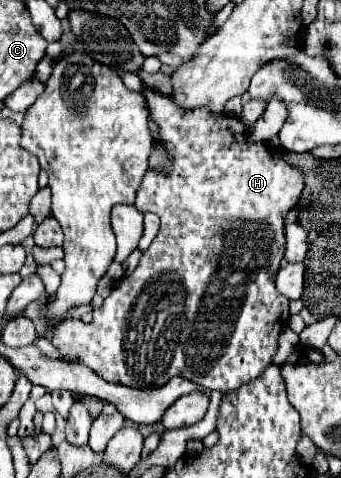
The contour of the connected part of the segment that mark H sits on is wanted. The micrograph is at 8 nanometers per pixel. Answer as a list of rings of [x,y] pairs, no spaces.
[[[145,89],[145,99],[151,111],[151,117],[157,121],[159,131],[161,131],[161,139],[165,143],[165,147],[173,153],[175,163],[173,163],[173,173],[171,177],[163,177],[157,175],[155,171],[147,171],[147,175],[143,177],[143,183],[137,191],[137,201],[135,207],[141,213],[155,213],[161,219],[161,227],[157,237],[153,239],[151,247],[143,253],[137,269],[129,275],[123,277],[115,283],[111,295],[103,301],[103,305],[99,309],[93,311],[93,321],[89,325],[85,325],[81,319],[65,319],[61,323],[55,325],[53,329],[53,345],[55,349],[61,353],[61,359],[67,363],[81,363],[87,365],[89,369],[93,369],[99,377],[103,377],[109,383],[121,383],[127,387],[139,387],[139,389],[155,389],[165,385],[171,377],[181,375],[209,391],[217,389],[221,393],[229,393],[239,389],[241,385],[257,379],[263,369],[267,369],[273,363],[273,355],[277,353],[277,339],[281,335],[281,331],[287,327],[289,321],[289,299],[283,297],[277,289],[275,289],[275,275],[279,269],[279,263],[283,259],[285,253],[285,235],[283,235],[283,221],[285,215],[295,207],[301,191],[303,191],[303,175],[297,167],[287,165],[285,161],[273,161],[271,159],[271,151],[267,145],[259,145],[259,143],[251,143],[245,135],[245,125],[231,115],[211,115],[207,109],[195,109],[191,113],[183,113],[167,95],[159,95],[151,89]]]

